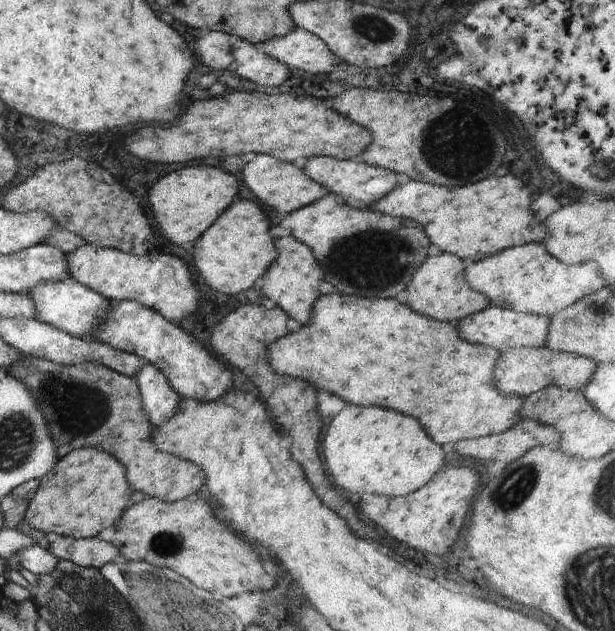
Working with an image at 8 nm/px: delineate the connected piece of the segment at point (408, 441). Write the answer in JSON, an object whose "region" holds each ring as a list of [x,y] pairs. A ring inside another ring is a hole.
{"region":[[[346,405],[327,429],[322,441],[326,467],[332,481],[350,493],[408,495],[426,485],[444,459],[442,449],[422,431],[416,419],[390,409]]]}

